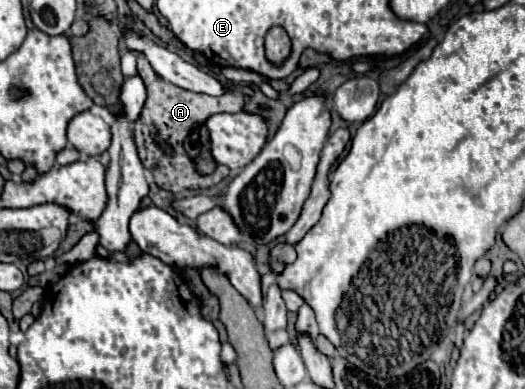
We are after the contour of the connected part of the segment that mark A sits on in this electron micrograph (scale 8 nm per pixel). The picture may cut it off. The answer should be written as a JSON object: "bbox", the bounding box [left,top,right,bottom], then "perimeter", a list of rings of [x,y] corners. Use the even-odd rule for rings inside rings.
{"bbox":[134,59,246,193],"perimeter":[[[138,59],[138,73],[146,83],[148,99],[146,99],[146,107],[142,109],[142,115],[138,117],[138,123],[134,123],[134,135],[136,135],[138,157],[142,165],[152,173],[154,183],[160,189],[180,193],[182,189],[208,189],[218,185],[222,179],[226,179],[230,175],[230,169],[222,171],[222,167],[218,167],[214,175],[200,175],[192,159],[184,151],[182,143],[196,127],[206,123],[210,115],[240,113],[246,103],[246,97],[240,93],[224,93],[220,97],[210,97],[210,95],[198,95],[180,89],[172,83],[166,83],[162,77],[158,77],[150,67],[150,63],[146,63],[146,59]]]}

